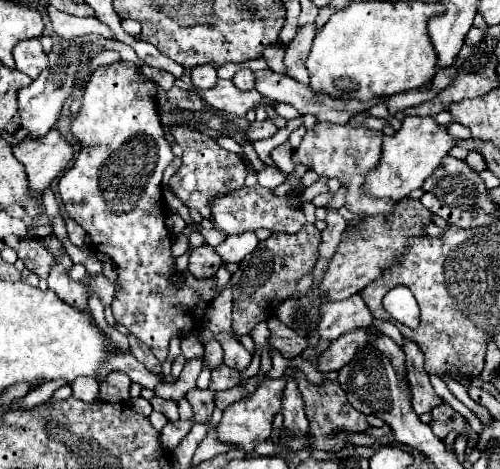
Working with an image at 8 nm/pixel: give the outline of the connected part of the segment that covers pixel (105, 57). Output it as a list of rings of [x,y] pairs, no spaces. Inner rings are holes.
[[[102,51],[100,55],[96,55],[96,57],[90,61],[90,69],[96,69],[96,67],[111,65],[115,62],[118,62],[118,53],[116,51]]]

